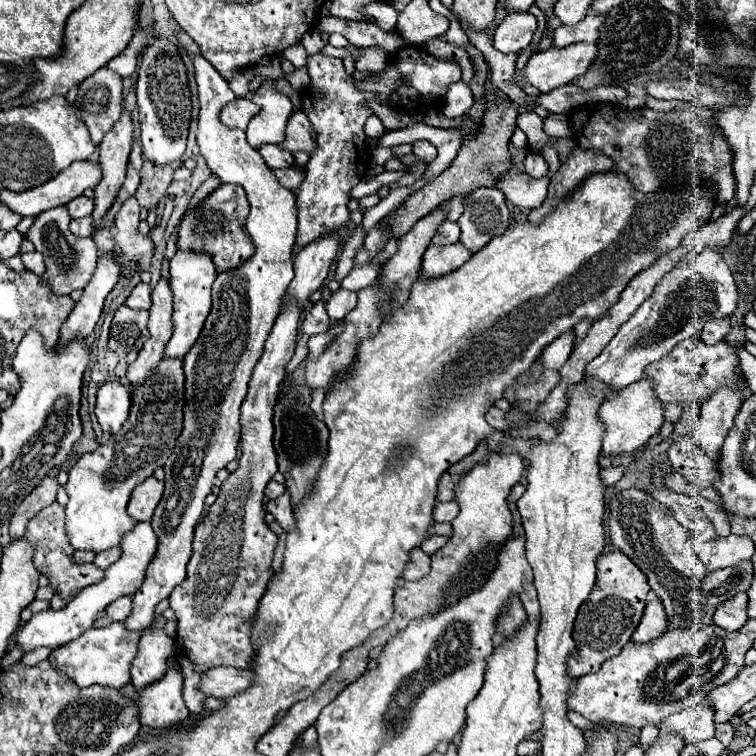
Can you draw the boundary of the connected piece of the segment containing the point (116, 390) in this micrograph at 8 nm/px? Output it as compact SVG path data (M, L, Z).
M108 380L98 388L96 418L106 434L114 434L126 422L130 410L130 392L116 380Z

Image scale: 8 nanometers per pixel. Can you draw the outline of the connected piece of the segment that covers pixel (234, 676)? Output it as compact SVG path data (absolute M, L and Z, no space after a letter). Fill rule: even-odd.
M212 668L204 680L202 680L202 692L208 696L216 696L216 698L232 698L240 692L244 692L246 688L250 688L254 678L252 670L236 670L236 668Z

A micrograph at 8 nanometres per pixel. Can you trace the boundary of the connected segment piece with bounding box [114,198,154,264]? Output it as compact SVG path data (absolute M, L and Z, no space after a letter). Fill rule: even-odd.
M128 198L114 218L116 226L114 240L122 250L122 254L134 264L140 264L144 256L152 256L154 252L154 242L138 232L138 222L140 222L140 206L136 198Z

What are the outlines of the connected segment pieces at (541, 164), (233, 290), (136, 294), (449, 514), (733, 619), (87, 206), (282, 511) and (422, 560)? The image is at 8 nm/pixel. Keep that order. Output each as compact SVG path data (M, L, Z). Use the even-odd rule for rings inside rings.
M528 152L524 158L524 172L530 174L532 178L542 178L548 172L548 162L542 158L542 154Z
M190 54L190 58L194 64L200 102L196 132L200 154L206 158L208 168L220 178L220 182L232 182L246 190L250 200L246 230L252 238L254 254L240 266L218 274L212 286L212 310L196 344L190 348L188 356L184 356L184 430L170 460L164 464L166 490L152 516L152 528L158 536L158 550L154 560L148 564L146 580L142 582L140 592L132 596L132 612L124 622L128 630L148 628L154 620L156 604L168 598L174 586L182 584L186 578L186 564L192 556L194 526L202 516L204 498L212 490L216 472L238 454L240 406L248 392L252 368L262 356L268 332L278 316L288 284L294 278L292 248L296 240L298 216L296 194L276 180L272 170L264 164L262 154L246 142L246 134L242 130L228 128L220 122L220 110L236 96L228 88L228 82L204 56Z
M140 282L134 290L132 290L132 294L128 296L128 300L126 300L126 306L130 306L130 308L134 308L134 310L148 310L150 308L150 304L152 304L152 300L150 300L150 292L152 292L152 288L148 286L148 284L144 284L144 282Z
M438 502L434 506L434 522L452 522L458 514L458 504L456 502Z
M740 592L736 596L732 596L732 600L726 600L724 604L720 604L714 612L714 624L728 628L728 630L736 630L742 628L748 620L748 594Z
M78 196L78 198L70 200L70 202L66 204L66 208L68 208L70 218L82 218L82 216L88 216L88 214L92 212L94 202L92 202L90 198L86 198L86 196Z
M284 492L280 498L268 502L268 504L266 504L266 510L276 518L276 522L284 528L284 532L294 532L294 530L296 530L294 512L292 512L292 506L290 506L290 496L288 496L288 492Z
M414 548L410 552L410 560L402 572L404 580L420 580L430 572L430 556L422 552L420 548Z

